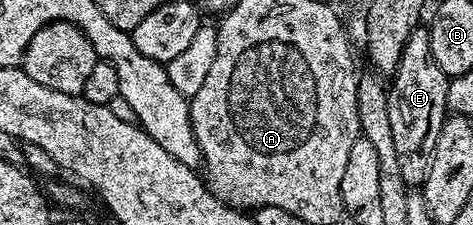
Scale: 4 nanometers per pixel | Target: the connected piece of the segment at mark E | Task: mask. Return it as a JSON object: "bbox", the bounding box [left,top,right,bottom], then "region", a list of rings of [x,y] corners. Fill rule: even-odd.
{"bbox":[388,28,450,188],"region":[[[418,28],[411,32],[388,87],[391,137],[395,139],[395,152],[399,168],[403,171],[403,180],[411,188],[424,187],[431,172],[431,160],[435,160],[435,144],[439,141],[439,132],[449,110],[450,81],[443,68],[435,64],[435,56],[431,56],[428,29]]]}

